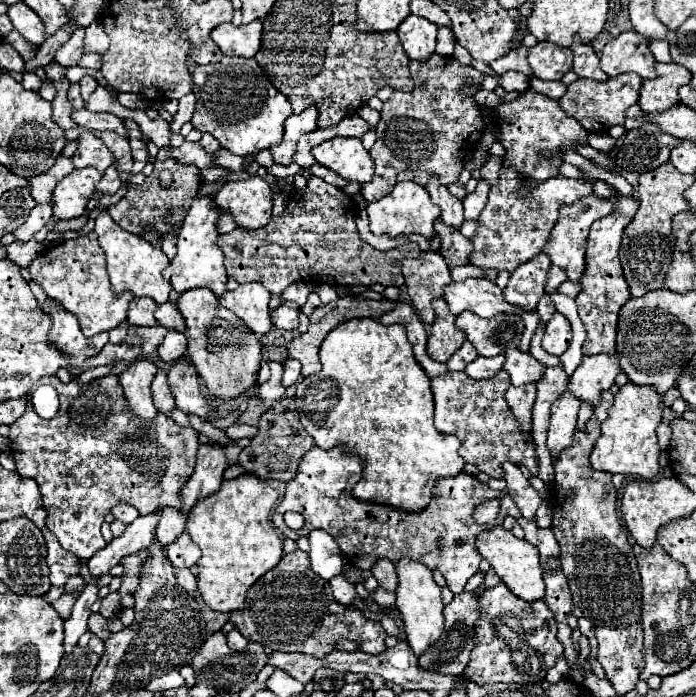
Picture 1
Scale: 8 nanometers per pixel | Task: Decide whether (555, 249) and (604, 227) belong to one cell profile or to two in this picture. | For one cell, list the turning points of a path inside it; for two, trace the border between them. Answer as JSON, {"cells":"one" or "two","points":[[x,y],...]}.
{"cells":"two","points":[[585,266],[587,240],[592,225],[599,218],[603,218],[603,216],[606,216],[608,213],[613,212],[613,210],[617,207],[618,203]]}

